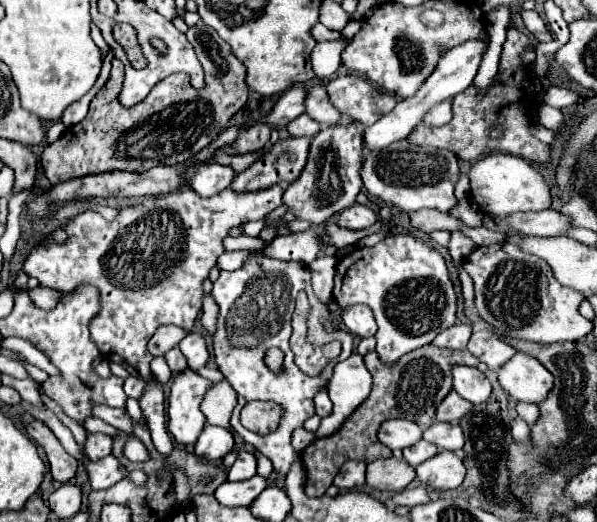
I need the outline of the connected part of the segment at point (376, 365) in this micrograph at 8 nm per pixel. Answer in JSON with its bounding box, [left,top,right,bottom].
[300,345,480,497]

